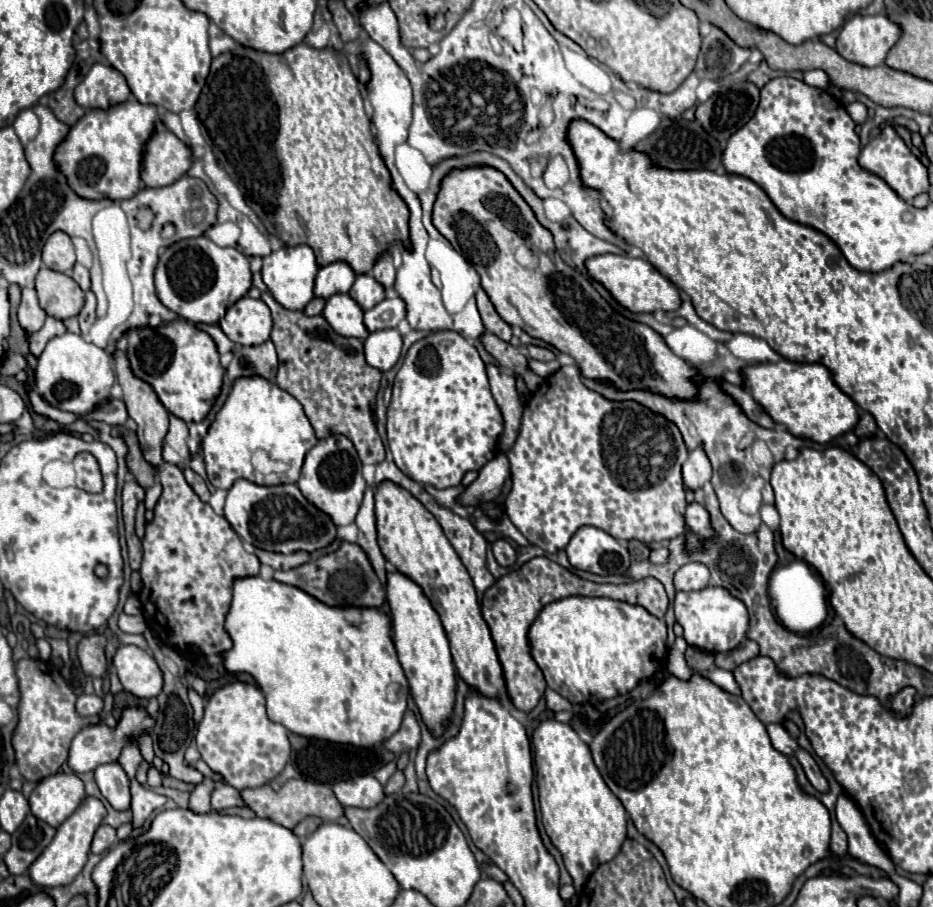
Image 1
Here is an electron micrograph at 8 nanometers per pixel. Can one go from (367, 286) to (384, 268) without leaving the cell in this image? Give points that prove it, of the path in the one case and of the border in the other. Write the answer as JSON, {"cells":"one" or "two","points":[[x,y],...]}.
{"cells":"two","points":[[371,274],[381,284],[381,287],[388,292]]}

